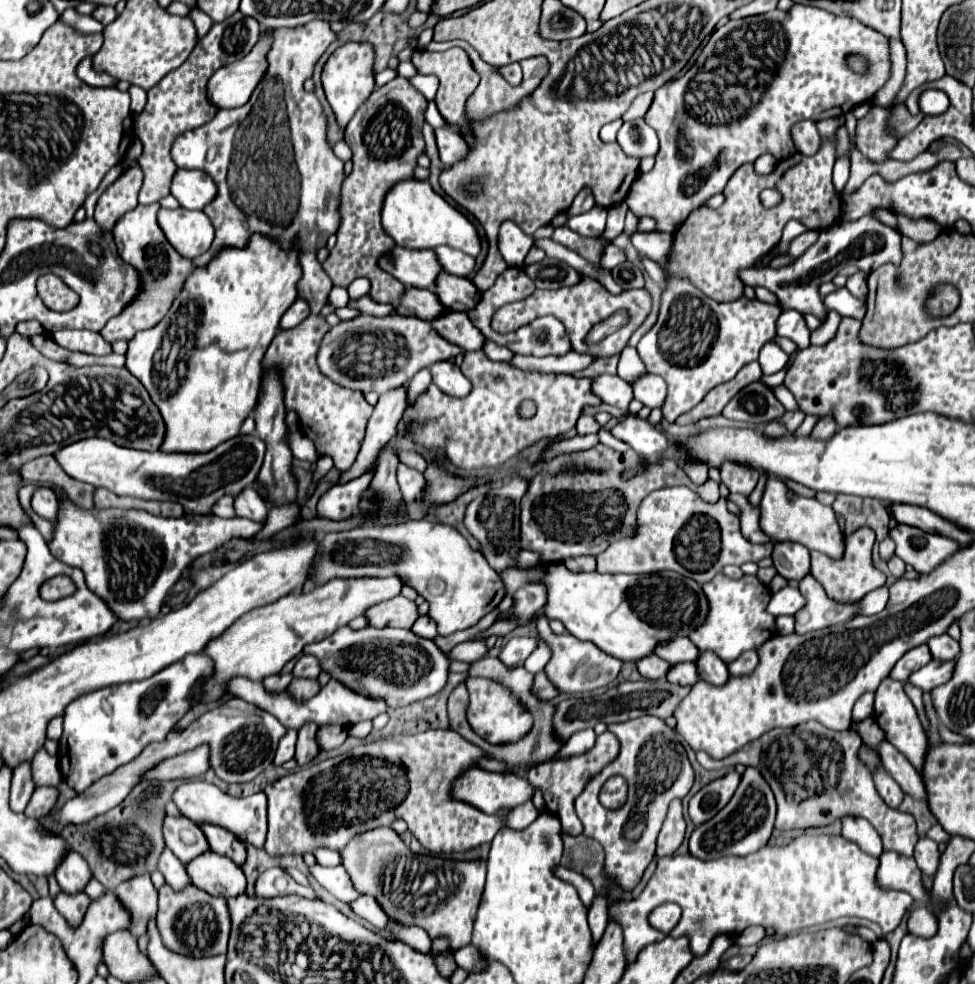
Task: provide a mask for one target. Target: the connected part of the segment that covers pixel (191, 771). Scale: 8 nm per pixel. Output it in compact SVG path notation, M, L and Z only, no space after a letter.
M201 746L191 752L183 752L173 758L161 760L151 770L147 770L141 780L189 780L201 776L207 770L209 770L209 750L207 746Z

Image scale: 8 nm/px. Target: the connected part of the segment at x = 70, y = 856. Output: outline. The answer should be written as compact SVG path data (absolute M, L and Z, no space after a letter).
M69 848L67 856L63 856L59 868L55 870L55 878L63 892L77 894L91 880L91 870L89 870L87 862L75 850Z

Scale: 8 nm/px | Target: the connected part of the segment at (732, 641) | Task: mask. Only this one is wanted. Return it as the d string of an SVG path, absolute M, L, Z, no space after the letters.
M723 572L715 576L711 582L701 586L709 600L707 624L691 632L689 640L699 650L713 650L721 660L731 662L745 650L757 650L765 640L777 634L775 618L765 612L771 592L765 584L761 584L755 576L743 576L739 580L727 578Z

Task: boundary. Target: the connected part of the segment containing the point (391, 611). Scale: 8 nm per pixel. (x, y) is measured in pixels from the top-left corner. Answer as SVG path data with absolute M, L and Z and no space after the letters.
M395 596L391 600L379 602L363 614L367 618L367 624L373 628L385 628L385 626L395 626L395 628L411 628L413 622L419 618L415 602Z

